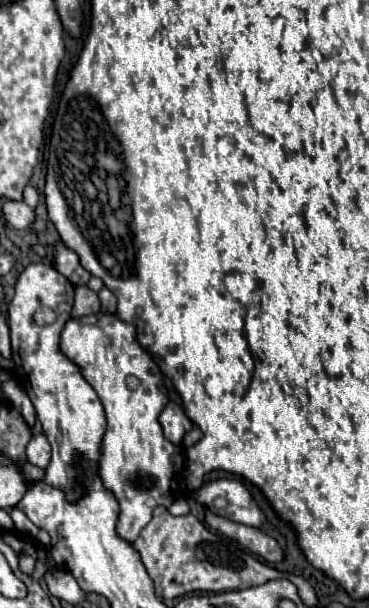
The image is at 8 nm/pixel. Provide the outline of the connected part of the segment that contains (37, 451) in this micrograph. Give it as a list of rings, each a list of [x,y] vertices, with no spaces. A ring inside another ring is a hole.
[[[34,435],[26,447],[26,459],[40,467],[40,469],[46,469],[48,463],[50,463],[50,443],[44,435]]]

